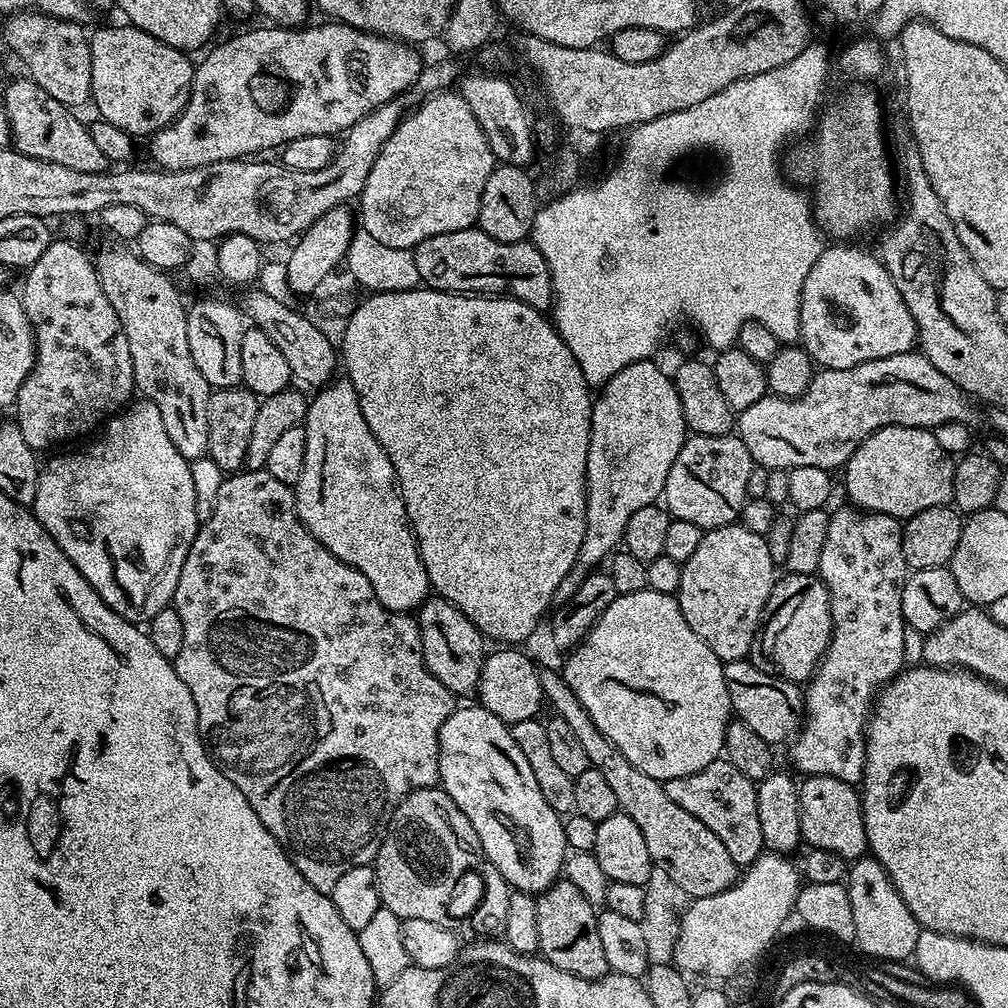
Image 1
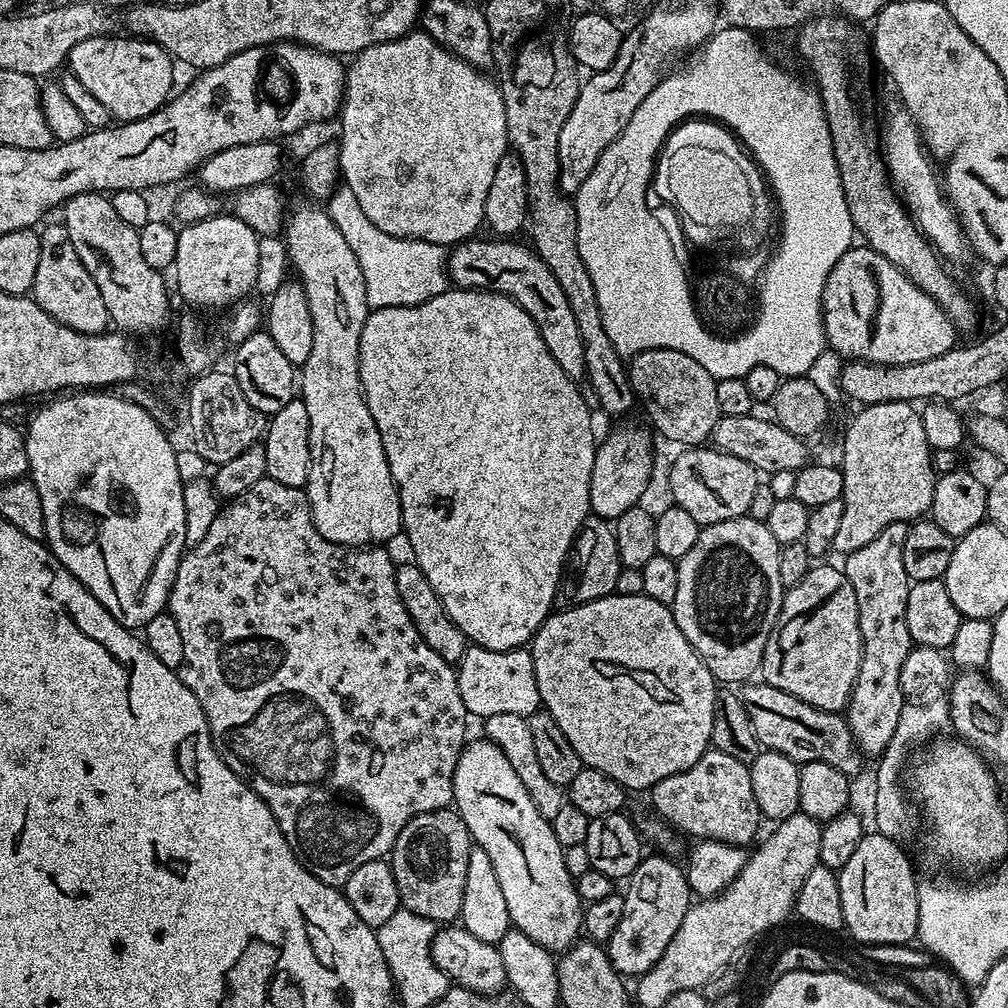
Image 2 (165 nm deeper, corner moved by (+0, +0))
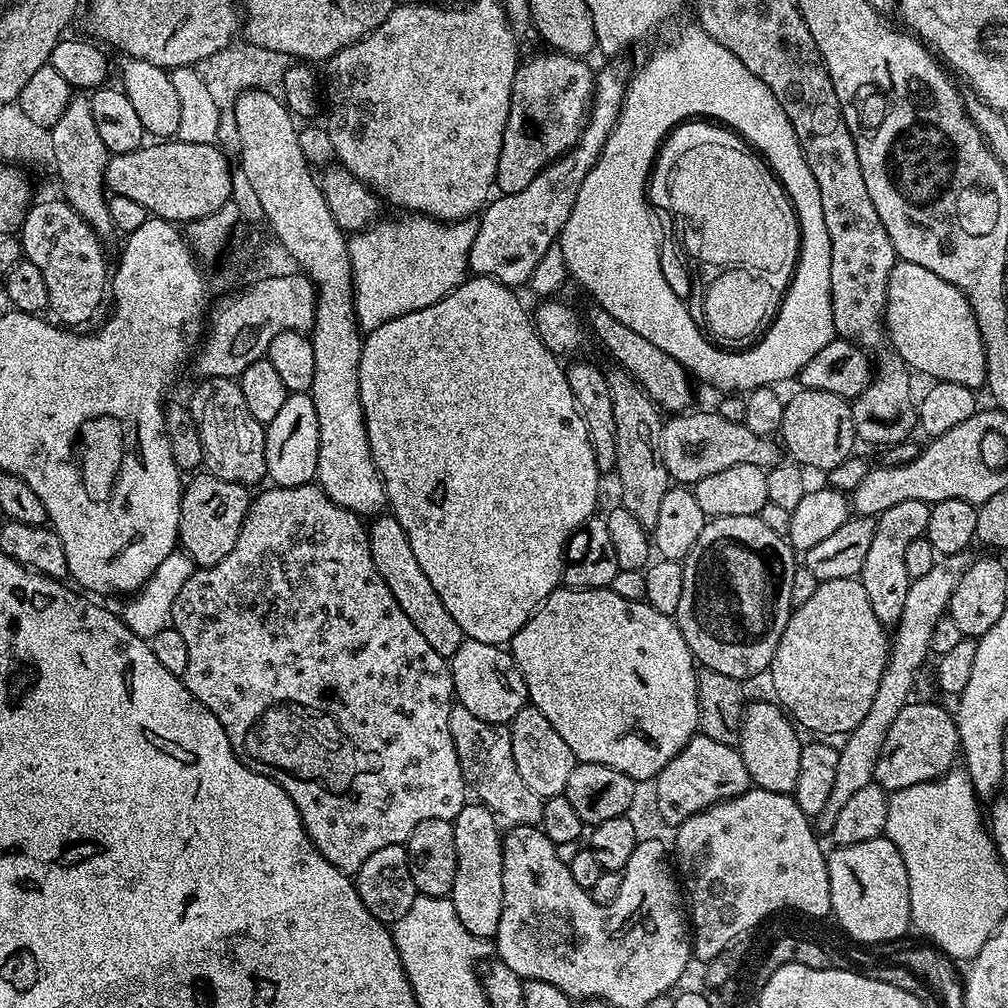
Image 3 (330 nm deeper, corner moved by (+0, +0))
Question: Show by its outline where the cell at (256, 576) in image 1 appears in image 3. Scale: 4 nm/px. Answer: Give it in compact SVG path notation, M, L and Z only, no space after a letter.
M319 483L289 488L268 486L257 500L255 497L248 505L248 516L238 534L238 542L234 542L234 550L230 550L222 562L209 568L196 568L190 578L186 578L186 586L182 586L178 598L174 598L171 627L176 628L186 642L189 659L182 679L190 694L194 694L194 698L198 698L198 702L202 702L202 706L206 706L214 718L222 722L236 757L250 770L278 782L278 786L290 794L294 806L298 806L298 814L310 842L320 851L322 858L338 870L355 874L362 862L366 862L370 854L382 850L382 846L408 841L418 822L453 821L464 809L466 785L462 766L458 766L454 738L450 738L450 710L454 707L454 693L449 661L426 643L426 638L418 634L414 622L406 618L402 606L394 602L390 586L382 582L382 574L378 574L378 566L374 566L365 521L357 513L334 503Z

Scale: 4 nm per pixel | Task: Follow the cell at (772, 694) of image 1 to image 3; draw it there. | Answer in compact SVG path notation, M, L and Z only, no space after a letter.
M916 703L907 704L898 718L894 718L876 763L875 783L889 794L906 790L906 786L936 780L949 771L961 755L955 715L940 704Z

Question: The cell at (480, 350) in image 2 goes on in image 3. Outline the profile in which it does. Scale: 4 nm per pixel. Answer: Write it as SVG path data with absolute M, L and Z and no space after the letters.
M473 275L471 278L459 284L450 294L446 294L446 298L442 298L438 302L434 302L434 306L426 306L417 312L406 314L402 318L394 318L390 322L386 322L382 326L378 326L372 332L367 333L363 337L364 345L362 346L362 358L358 366L358 386L360 387L360 405L364 411L364 421L366 422L366 434L370 442L370 454L372 460L376 463L376 468L380 472L380 476L384 479L384 494L386 497L387 507L390 509L391 515L396 517L396 521L402 526L402 530L406 530L406 538L410 538L410 546L414 549L414 558L418 558L418 566L422 566L422 570L426 573L426 578L430 578L430 582L434 586L434 590L438 590L438 598L442 598L442 606L446 606L446 610L450 610L454 622L458 622L458 626L463 630L465 637L478 642L486 642L487 644L495 644L497 646L507 645L514 638L514 634L518 634L518 630L522 630L522 626L529 618L536 613L540 603L546 599L553 590L561 587L564 569L566 567L566 559L564 560L564 547L568 544L568 539L575 534L576 528L583 529L588 521L593 519L596 508L596 495L600 492L600 479L602 473L596 467L596 459L594 458L594 450L592 443L588 437L586 430L586 422L582 418L582 414L578 410L578 406L574 402L574 394L570 394L570 382L566 382L566 371L558 361L557 353L551 352L544 345L542 338L536 332L536 326L533 317L524 309L524 304L515 296L513 289L507 284L499 284L496 280L491 280L488 276Z

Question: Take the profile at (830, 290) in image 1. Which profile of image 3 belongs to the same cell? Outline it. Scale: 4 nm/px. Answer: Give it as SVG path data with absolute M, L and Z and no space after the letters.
M900 260L890 270L884 323L887 339L892 339L891 351L897 352L913 373L932 376L933 381L958 382L973 390L985 387L986 354L974 310L962 290L946 278L938 278L918 262Z

